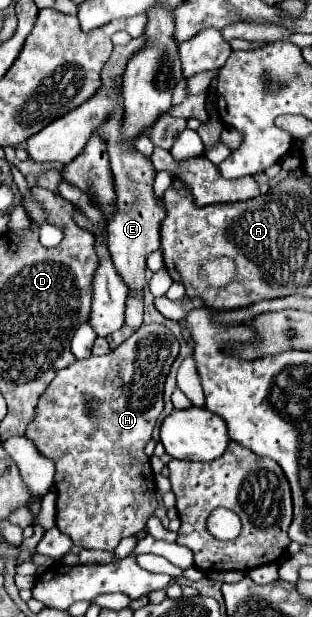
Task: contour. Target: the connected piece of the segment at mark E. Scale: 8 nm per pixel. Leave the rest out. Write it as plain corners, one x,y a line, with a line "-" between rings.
122,105
112,113
112,117
98,127
98,133
104,135
110,153
110,167
114,173
114,193
116,193
116,213
112,213
112,221
108,223
108,249
112,253
112,261
116,271
122,275
130,291
144,289
144,269
146,269
146,255
160,247
160,221
164,221
166,207
164,201
154,195
154,177
156,169
148,163
142,153
120,145
120,117

